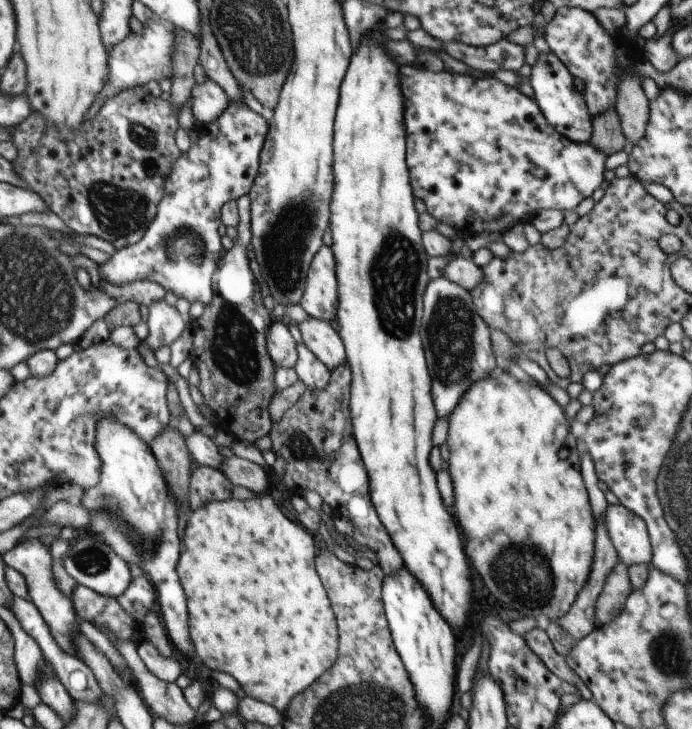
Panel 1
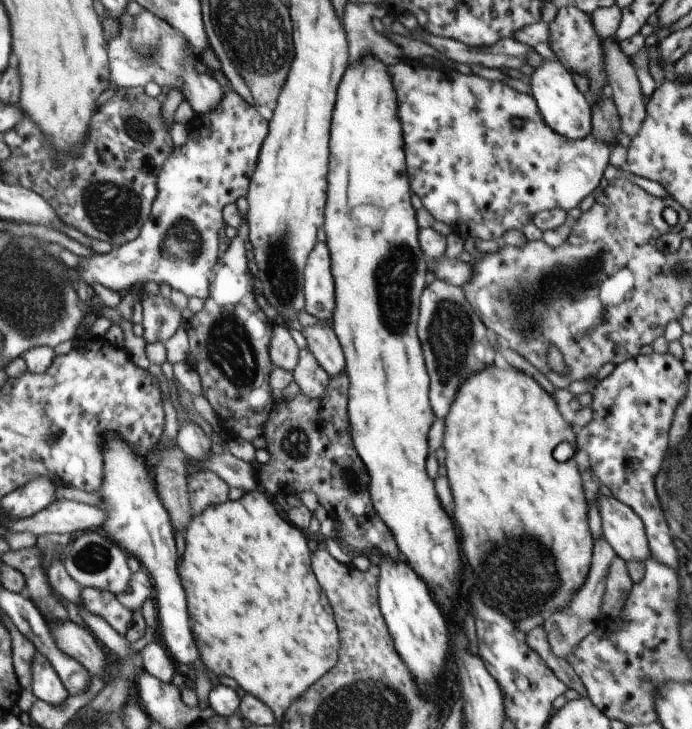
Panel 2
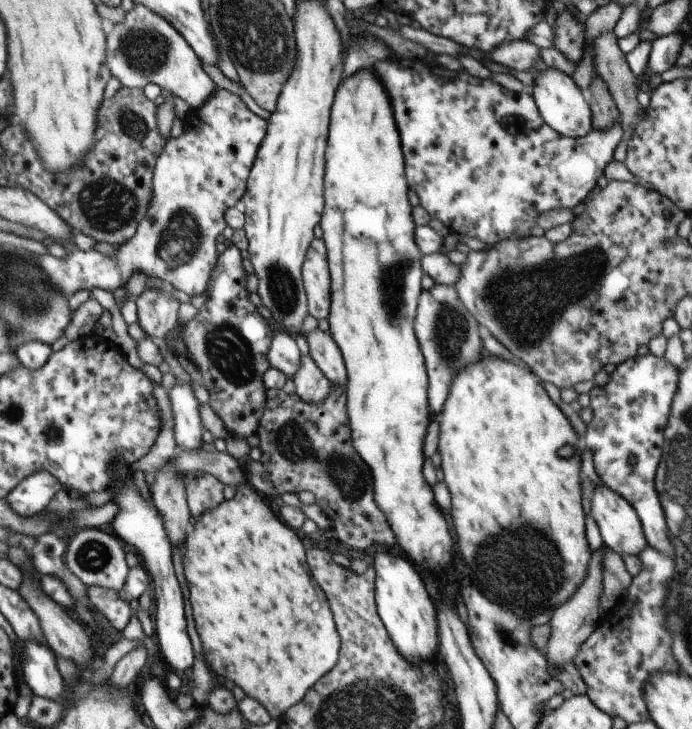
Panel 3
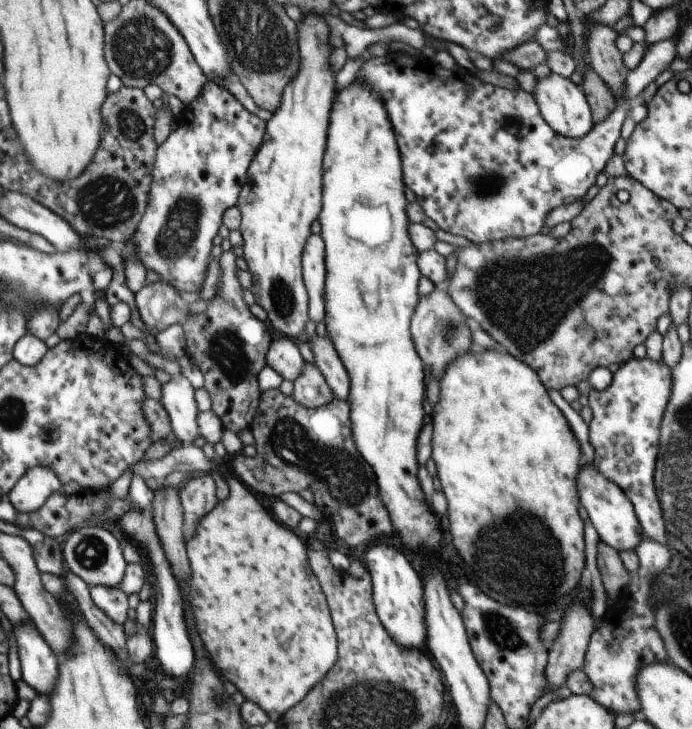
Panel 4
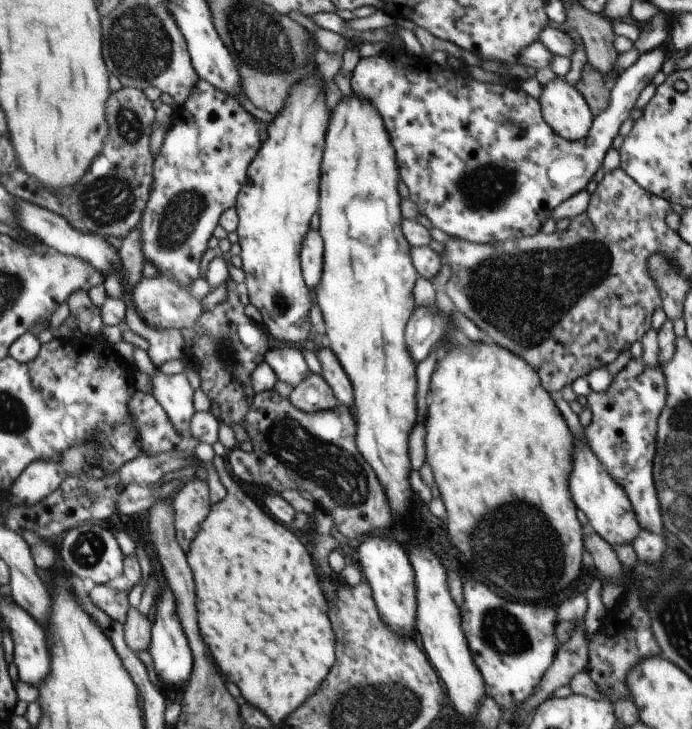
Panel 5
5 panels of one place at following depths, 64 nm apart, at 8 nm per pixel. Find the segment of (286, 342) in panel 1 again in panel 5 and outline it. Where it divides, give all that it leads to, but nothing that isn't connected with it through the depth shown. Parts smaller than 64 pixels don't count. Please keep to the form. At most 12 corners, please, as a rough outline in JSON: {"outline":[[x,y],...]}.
{"outline":[[268,348],[265,361],[295,387],[311,373],[301,348]]}

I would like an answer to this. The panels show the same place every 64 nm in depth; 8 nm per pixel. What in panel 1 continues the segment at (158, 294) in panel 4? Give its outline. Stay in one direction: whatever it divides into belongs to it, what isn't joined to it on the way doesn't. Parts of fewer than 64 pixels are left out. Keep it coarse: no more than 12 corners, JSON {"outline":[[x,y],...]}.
{"outline":[[165,301],[148,310],[145,343],[153,352],[170,346],[186,326]]}

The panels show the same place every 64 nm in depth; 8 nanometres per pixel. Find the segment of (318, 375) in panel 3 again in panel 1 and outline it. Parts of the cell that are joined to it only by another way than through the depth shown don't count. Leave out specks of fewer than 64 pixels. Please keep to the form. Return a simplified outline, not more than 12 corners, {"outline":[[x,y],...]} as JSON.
{"outline":[[303,343],[293,366],[310,390],[324,388],[329,368]]}

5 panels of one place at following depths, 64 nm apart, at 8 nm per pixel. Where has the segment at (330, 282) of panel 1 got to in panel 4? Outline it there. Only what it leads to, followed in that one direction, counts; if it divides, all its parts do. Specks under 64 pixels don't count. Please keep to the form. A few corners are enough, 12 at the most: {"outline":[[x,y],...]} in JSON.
{"outline":[[310,235],[302,253],[309,318],[325,320],[325,242]]}

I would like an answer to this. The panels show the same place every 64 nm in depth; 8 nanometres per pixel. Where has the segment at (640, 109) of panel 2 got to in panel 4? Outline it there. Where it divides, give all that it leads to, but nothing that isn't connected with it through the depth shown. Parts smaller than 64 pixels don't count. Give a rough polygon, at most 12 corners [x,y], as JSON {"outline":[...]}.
{"outline":[[613,27],[589,28],[589,64],[618,99],[629,71]]}

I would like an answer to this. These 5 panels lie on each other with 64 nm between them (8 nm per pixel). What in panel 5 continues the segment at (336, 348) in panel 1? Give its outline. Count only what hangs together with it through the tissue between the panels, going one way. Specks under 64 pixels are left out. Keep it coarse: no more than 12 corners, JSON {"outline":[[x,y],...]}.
{"outline":[[329,346],[318,351],[337,402],[353,410],[353,388]]}

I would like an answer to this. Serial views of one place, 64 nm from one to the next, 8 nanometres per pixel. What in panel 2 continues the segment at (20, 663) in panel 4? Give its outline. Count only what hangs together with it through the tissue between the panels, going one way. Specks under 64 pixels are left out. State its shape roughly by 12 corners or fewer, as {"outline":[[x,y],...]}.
{"outline":[[38,652],[32,665],[31,692],[52,706],[68,692],[50,661]]}

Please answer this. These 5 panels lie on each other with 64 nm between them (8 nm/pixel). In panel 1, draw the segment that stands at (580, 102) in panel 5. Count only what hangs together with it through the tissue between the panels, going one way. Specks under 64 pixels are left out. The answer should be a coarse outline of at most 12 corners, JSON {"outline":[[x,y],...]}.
{"outline":[[552,51],[528,77],[550,125],[590,143],[592,116],[574,77]]}

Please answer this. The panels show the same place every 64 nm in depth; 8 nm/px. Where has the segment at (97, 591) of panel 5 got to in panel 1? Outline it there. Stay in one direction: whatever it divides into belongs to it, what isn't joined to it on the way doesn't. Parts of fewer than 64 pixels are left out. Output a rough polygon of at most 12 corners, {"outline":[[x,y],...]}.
{"outline":[[76,584],[80,618],[131,640],[138,623],[116,598]]}

